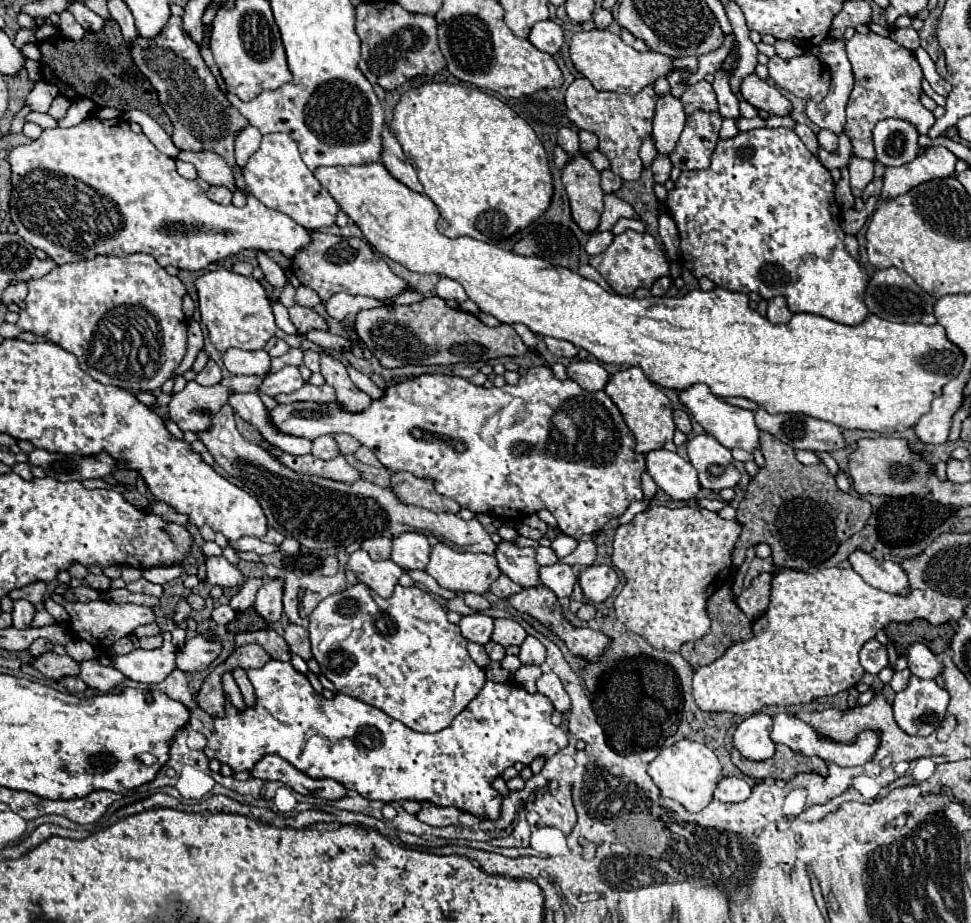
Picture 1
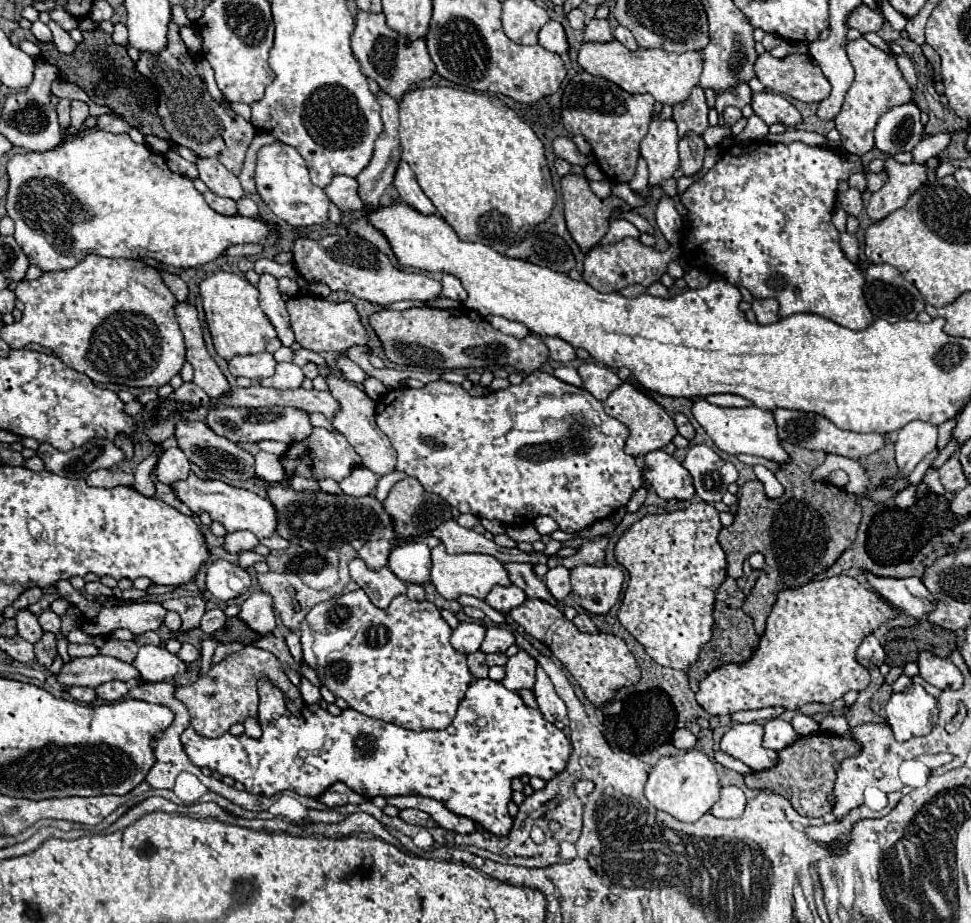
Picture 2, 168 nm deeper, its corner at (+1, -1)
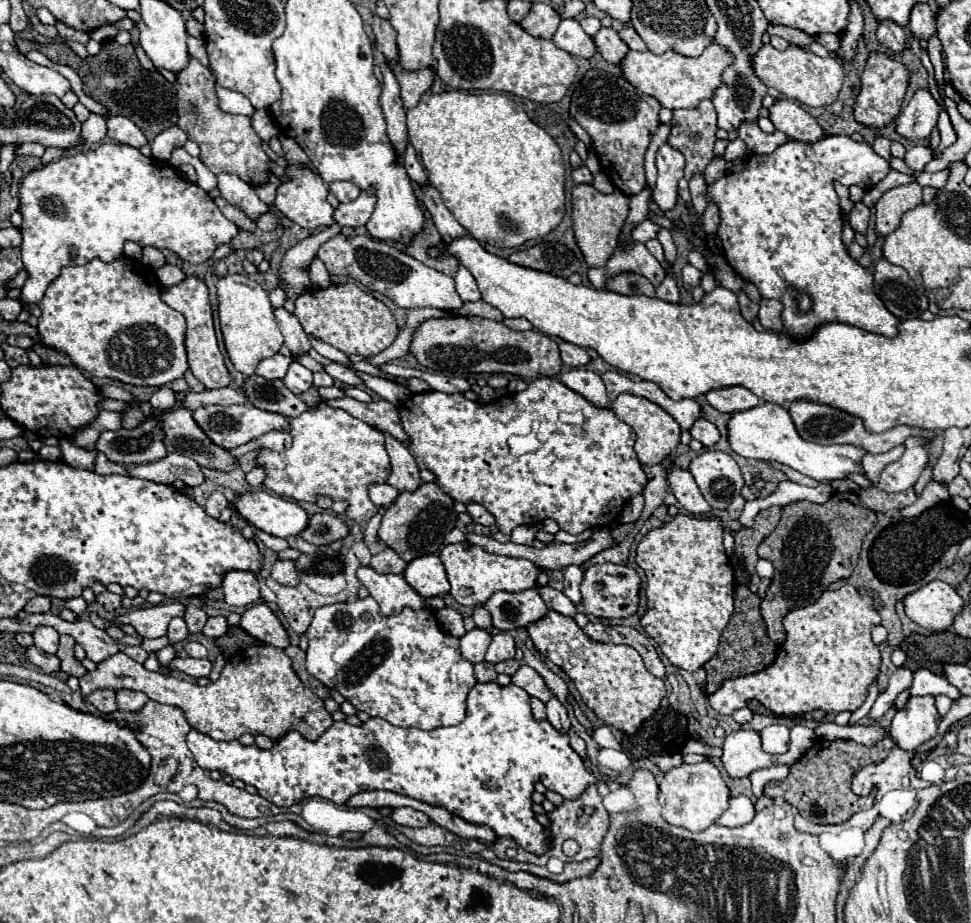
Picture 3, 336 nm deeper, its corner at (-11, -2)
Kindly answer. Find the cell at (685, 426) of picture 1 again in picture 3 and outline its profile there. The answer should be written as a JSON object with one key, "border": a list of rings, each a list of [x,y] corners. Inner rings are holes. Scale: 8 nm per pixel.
{"border":[[[699,418],[689,432],[691,432],[691,436],[693,436],[695,440],[699,440],[699,442],[701,442],[703,446],[707,446],[707,448],[711,448],[711,446],[715,446],[715,444],[719,442],[719,430],[717,430],[717,426],[711,424],[711,422],[705,420],[705,418]]]}

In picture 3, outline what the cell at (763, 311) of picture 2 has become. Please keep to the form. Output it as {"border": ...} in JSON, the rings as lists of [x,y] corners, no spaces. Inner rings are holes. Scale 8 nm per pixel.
{"border":[[[761,300],[759,302],[759,322],[765,330],[771,330],[771,332],[781,332],[783,330],[783,324],[781,324],[781,310],[783,310],[783,304],[779,300]]]}

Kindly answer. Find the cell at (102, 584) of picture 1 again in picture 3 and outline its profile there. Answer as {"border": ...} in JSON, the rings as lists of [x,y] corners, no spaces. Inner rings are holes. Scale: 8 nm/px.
{"border":[[[103,592],[97,596],[97,602],[107,610],[107,612],[119,612],[121,610],[121,596],[111,594],[111,592]]]}

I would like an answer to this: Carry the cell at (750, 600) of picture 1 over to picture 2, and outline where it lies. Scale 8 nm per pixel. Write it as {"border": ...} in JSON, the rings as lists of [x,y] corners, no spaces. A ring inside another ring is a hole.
{"border":[[[791,443],[781,445],[791,457],[787,463],[779,465],[779,471],[775,471],[775,477],[785,487],[785,493],[779,499],[769,499],[761,481],[745,483],[741,487],[735,523],[725,527],[723,537],[719,537],[719,543],[727,553],[727,575],[735,579],[741,577],[743,561],[749,555],[765,555],[765,569],[743,603],[743,611],[753,619],[759,635],[765,631],[765,619],[775,603],[775,593],[785,587],[799,587],[831,567],[853,543],[861,523],[861,505],[857,505],[857,501],[849,499],[843,489],[831,483],[811,479],[811,473],[825,461],[823,451],[807,451]]]}

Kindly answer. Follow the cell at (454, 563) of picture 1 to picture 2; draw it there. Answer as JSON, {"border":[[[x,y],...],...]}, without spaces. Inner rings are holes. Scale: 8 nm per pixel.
{"border":[[[439,543],[435,549],[431,549],[431,559],[433,559],[433,567],[431,567],[431,583],[437,587],[437,591],[445,597],[445,599],[457,599],[459,595],[473,595],[477,599],[485,599],[487,593],[491,591],[493,585],[509,585],[509,577],[507,571],[503,567],[503,563],[499,563],[495,557],[491,555],[477,555],[477,553],[463,553],[463,555],[449,555],[443,547],[443,543]]]}

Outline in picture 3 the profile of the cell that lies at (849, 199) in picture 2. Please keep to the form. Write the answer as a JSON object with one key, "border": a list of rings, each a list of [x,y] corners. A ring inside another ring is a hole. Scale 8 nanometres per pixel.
{"border":[[[857,202],[853,206],[853,210],[849,212],[849,224],[853,228],[853,232],[859,232],[859,234],[865,234],[867,232],[867,224],[869,224],[869,208],[863,204],[863,202]]]}

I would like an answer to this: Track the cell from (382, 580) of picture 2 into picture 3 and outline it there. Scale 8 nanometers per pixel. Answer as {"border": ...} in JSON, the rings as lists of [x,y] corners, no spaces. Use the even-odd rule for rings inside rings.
{"border":[[[365,566],[359,568],[357,578],[369,590],[371,598],[377,600],[381,616],[391,616],[403,608],[425,608],[425,600],[399,574],[377,574],[373,568]]]}

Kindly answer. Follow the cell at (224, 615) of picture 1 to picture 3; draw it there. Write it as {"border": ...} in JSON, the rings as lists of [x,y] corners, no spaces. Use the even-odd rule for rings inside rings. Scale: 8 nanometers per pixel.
{"border":[[[215,616],[215,618],[209,618],[207,620],[207,624],[201,630],[201,634],[203,636],[209,636],[209,638],[219,638],[219,636],[223,636],[227,632],[227,628],[229,628],[227,626],[227,620],[223,616]]]}

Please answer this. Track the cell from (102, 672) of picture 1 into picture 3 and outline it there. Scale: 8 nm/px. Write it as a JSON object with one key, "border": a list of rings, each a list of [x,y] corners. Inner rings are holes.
{"border":[[[119,690],[117,692],[119,710],[125,710],[125,712],[139,712],[139,708],[143,708],[143,704],[147,700],[149,698],[143,692],[135,692],[135,690]]]}

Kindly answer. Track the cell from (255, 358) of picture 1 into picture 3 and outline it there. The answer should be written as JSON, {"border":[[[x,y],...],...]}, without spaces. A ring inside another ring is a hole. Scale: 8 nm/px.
{"border":[[[275,354],[271,358],[265,358],[259,362],[257,366],[257,372],[259,376],[263,378],[269,378],[269,380],[275,380],[275,378],[283,378],[287,374],[287,368],[293,360],[289,356],[283,356],[283,354]]]}

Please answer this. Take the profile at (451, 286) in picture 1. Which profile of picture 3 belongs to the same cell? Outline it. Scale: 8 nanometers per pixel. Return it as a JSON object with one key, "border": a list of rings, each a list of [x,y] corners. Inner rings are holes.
{"border":[[[459,266],[457,274],[455,274],[455,284],[457,284],[457,294],[461,296],[463,302],[481,300],[481,292],[477,288],[477,282],[465,266]]]}

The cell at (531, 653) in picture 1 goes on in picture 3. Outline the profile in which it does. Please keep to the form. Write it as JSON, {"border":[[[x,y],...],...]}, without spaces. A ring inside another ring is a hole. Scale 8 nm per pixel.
{"border":[[[521,666],[521,668],[513,674],[511,682],[513,682],[515,686],[523,688],[529,696],[539,698],[541,702],[547,702],[547,700],[551,698],[551,692],[549,692],[549,688],[545,686],[543,678],[541,678],[533,668],[529,668],[529,666]]]}

